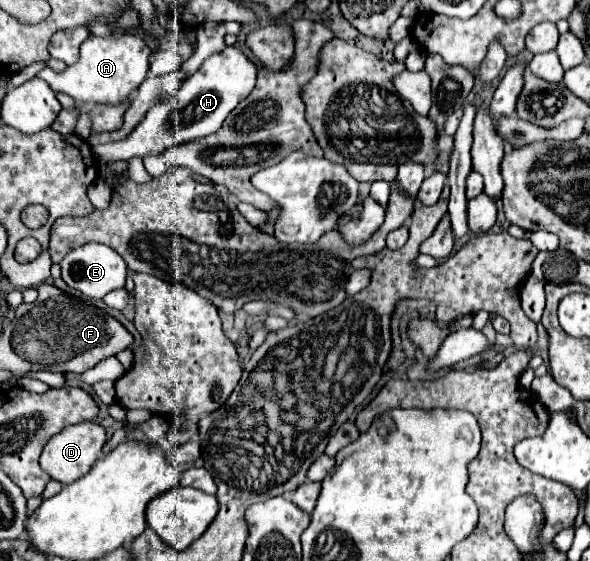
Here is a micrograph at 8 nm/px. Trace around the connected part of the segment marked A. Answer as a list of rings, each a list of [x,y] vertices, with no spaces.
[[[112,32],[108,36],[90,36],[80,46],[78,62],[66,66],[66,70],[54,72],[50,68],[44,68],[38,72],[38,76],[46,80],[54,92],[64,92],[78,104],[116,104],[124,102],[144,82],[148,72],[148,56],[150,48],[142,38],[134,34]]]

